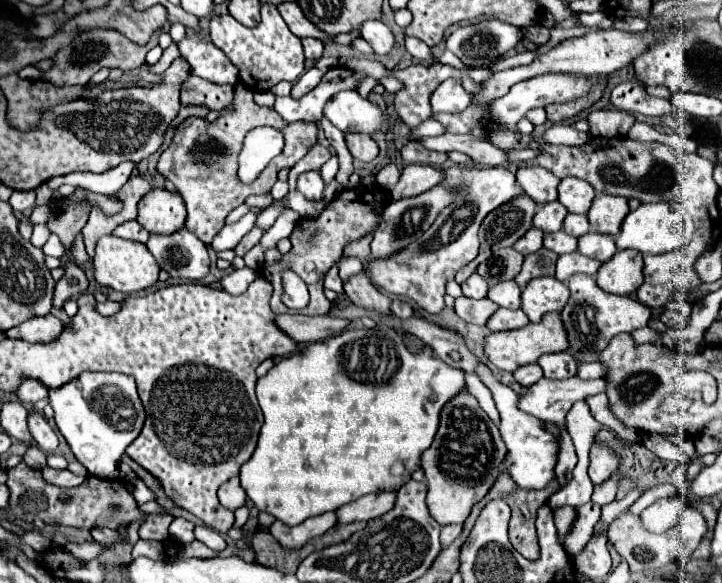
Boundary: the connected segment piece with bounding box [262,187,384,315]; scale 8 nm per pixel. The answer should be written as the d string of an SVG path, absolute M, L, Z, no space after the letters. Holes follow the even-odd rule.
M346 189L342 193L354 193L352 197L358 199L358 201L346 201L342 197L336 197L334 201L330 201L326 205L326 209L315 218L303 218L296 223L294 231L290 233L290 243L292 243L292 249L282 255L280 261L276 263L262 263L262 277L268 279L274 287L274 293L272 293L272 299L270 299L270 307L272 311L278 315L278 313L300 313L300 315L326 315L328 313L328 307L332 307L332 303L326 299L324 295L324 285L322 285L322 279L326 275L326 271L336 265L342 257L342 251L346 247L346 243L354 241L354 239L360 239L364 237L366 233L372 233L382 217L376 215L376 209L384 205L384 201L380 203L374 203L374 193L380 191L380 189ZM282 269L294 269L302 279L304 283L308 285L308 291L310 291L310 303L308 307L304 309L288 309L284 303L282 303L282 289L280 289L280 271Z

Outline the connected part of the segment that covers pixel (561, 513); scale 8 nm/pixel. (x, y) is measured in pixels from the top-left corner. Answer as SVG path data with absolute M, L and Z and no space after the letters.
M558 507L558 509L552 509L554 513L554 523L558 527L558 535L560 535L560 541L564 541L564 537L568 535L572 523L574 523L574 517L576 517L576 509L574 507Z

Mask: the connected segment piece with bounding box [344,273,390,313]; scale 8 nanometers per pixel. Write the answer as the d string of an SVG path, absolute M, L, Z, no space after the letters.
M356 273L344 281L344 293L360 307L372 307L374 311L390 313L390 299L370 283L366 273Z

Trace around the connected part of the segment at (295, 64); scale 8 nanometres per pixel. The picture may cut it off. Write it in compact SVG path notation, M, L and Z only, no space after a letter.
M262 5L262 21L252 29L240 25L228 13L214 15L210 19L210 39L238 67L240 81L252 91L268 91L280 81L294 83L304 71L302 43L296 35L292 35L292 31L288 31L284 19L276 11L276 5Z

